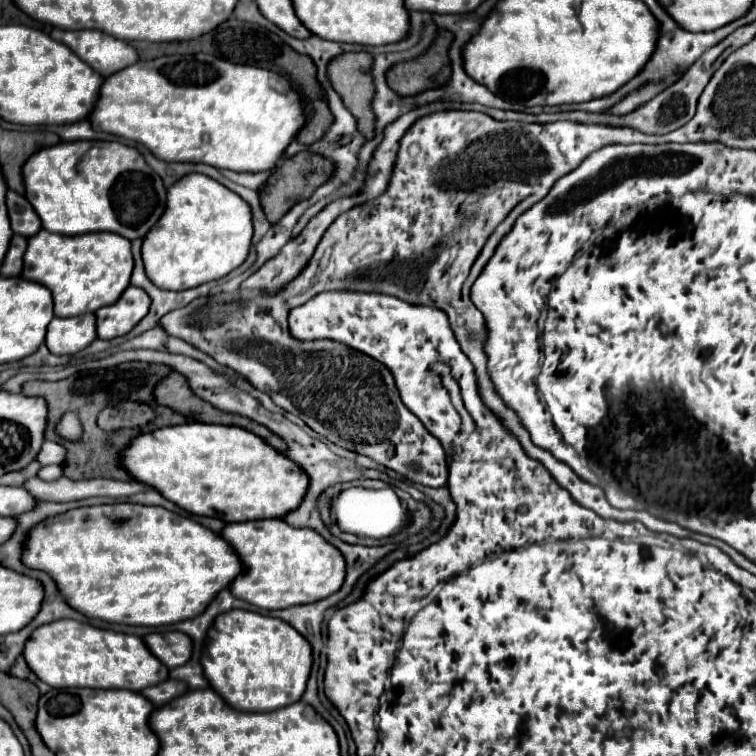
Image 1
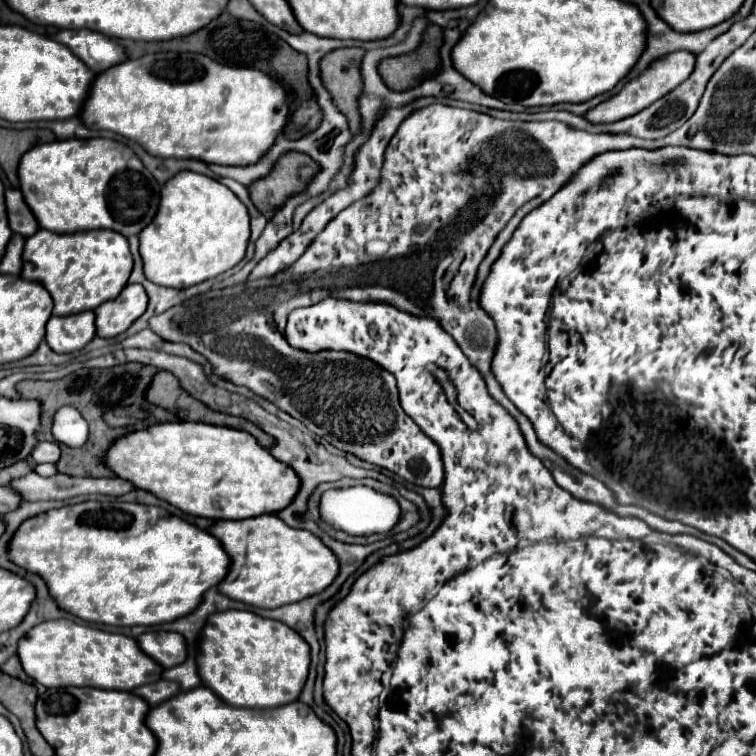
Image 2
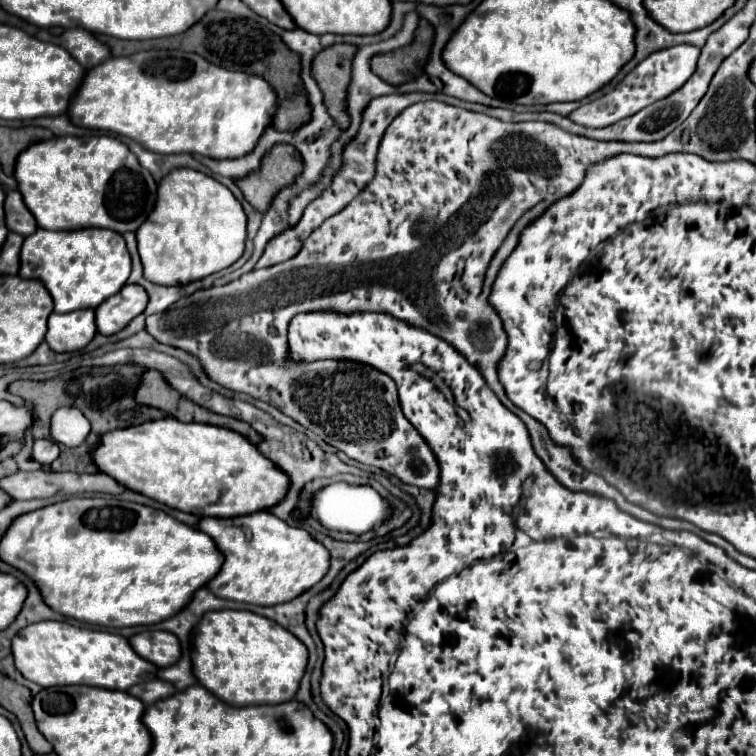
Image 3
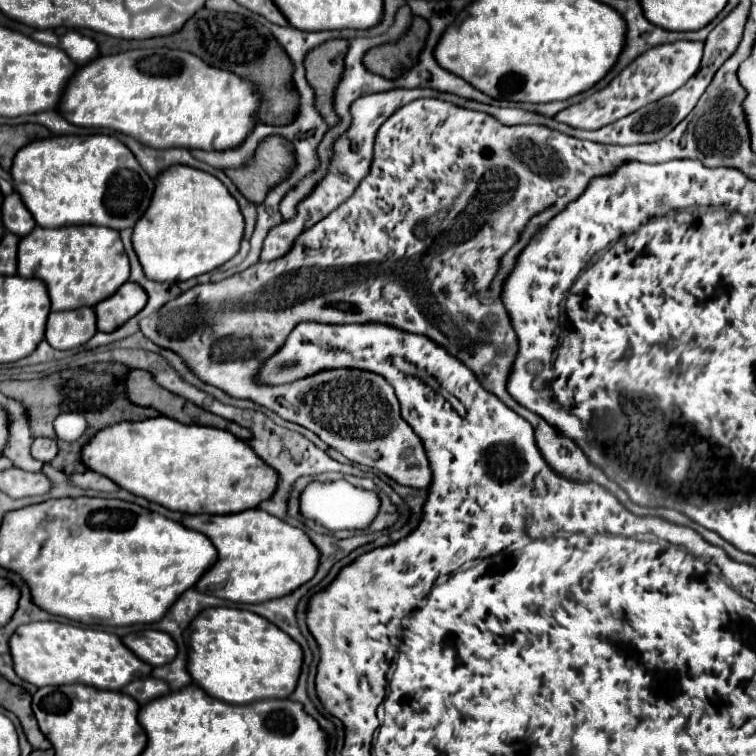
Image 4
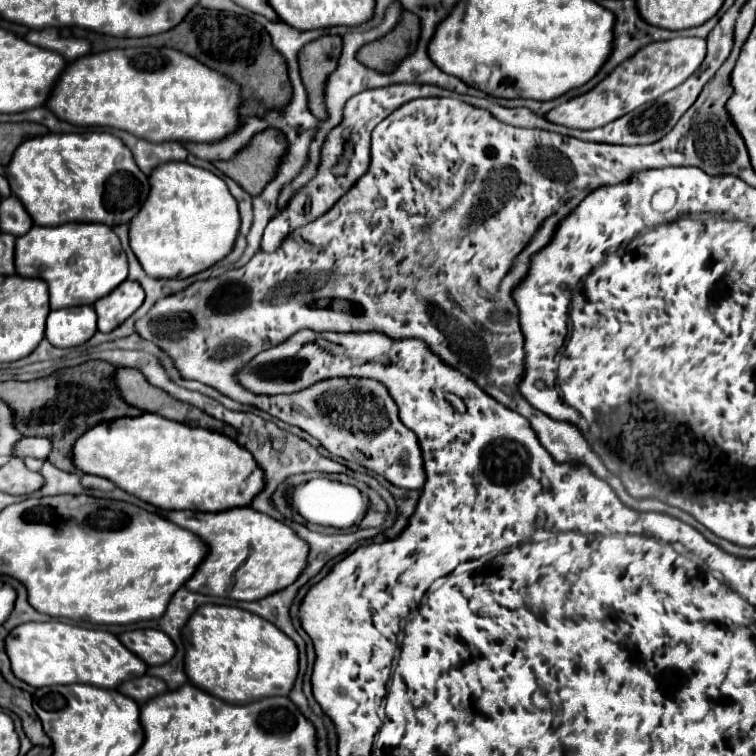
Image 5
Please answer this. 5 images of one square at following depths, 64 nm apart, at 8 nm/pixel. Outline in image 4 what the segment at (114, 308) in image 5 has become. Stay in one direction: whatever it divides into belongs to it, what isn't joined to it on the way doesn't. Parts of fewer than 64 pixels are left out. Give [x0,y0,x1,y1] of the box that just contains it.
[96,282,148,332]

